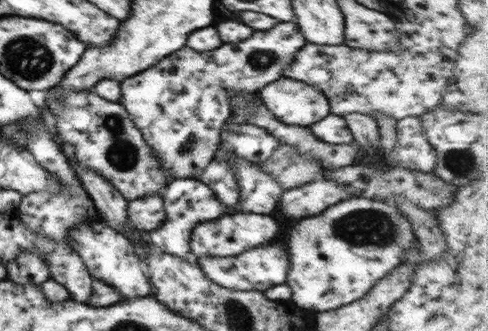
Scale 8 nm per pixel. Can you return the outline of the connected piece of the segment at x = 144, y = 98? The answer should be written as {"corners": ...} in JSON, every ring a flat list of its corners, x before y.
{"corners":[[291,21,279,22,275,27,269,29,269,31,255,31,249,39,241,41,237,47,235,47,235,43,225,43,223,47,219,47,219,49,215,49,215,51,209,51,209,53,197,53,197,51,193,51,193,49,181,49,181,51,175,51,173,55,169,55,169,57,165,57,165,59,156,62,155,67,146,69,140,74,129,76,127,79,120,82,120,104,127,110,133,123,141,130,144,140,152,149,156,159,160,161,160,167,164,169,166,175,169,175,171,181,179,178,193,178,195,175,200,174,209,163,212,162,212,159,216,157,215,152,218,150,218,145,220,145,221,141,221,129,223,124,230,117,230,114,233,112,230,109,230,99,237,94,257,93,260,89,269,85,269,83,276,82,277,79,284,75,285,68,289,67,290,63,293,63,295,56,297,56,297,52,303,48,306,42,305,36,299,29,298,23,296,21]]}

